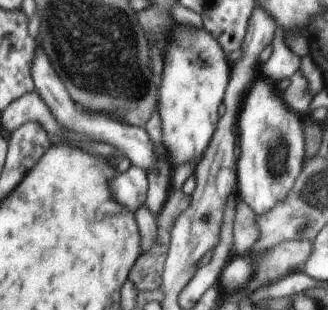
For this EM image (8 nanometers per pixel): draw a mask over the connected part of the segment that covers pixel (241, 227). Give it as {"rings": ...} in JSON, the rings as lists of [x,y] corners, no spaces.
{"rings":[[[237,198],[232,227],[232,247],[235,254],[250,254],[250,249],[258,236],[254,224],[254,211],[241,199]]]}

